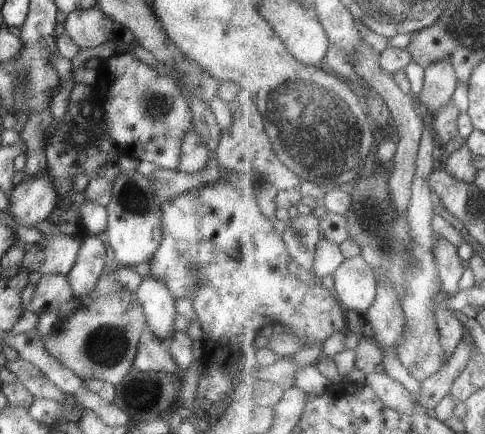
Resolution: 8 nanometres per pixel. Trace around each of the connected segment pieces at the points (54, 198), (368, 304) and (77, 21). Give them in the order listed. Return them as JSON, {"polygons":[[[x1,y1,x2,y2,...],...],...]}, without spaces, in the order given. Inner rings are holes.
{"polygons":[[[46,173,27,176,13,186,10,194,10,212,24,226,33,226,49,218,60,197,56,194,54,179]],[[360,256,346,259,335,272,335,294,348,310,366,316,379,295,379,280,375,268]],[[98,7,68,13,65,32,79,48,94,48,112,38,113,20]]]}

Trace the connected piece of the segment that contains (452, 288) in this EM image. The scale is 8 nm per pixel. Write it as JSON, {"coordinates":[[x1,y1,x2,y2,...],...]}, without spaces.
{"coordinates":[[441,236,435,244,435,256,446,292,450,296,458,294,462,276,468,267,468,263,462,259,460,252,458,252,458,246,454,246,448,238]]}

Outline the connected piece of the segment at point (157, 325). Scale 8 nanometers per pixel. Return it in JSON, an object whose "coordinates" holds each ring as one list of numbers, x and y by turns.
{"coordinates":[[147,275,135,295,146,315,147,326,159,339,166,340,174,332,174,319,178,314,169,288,155,276]]}

